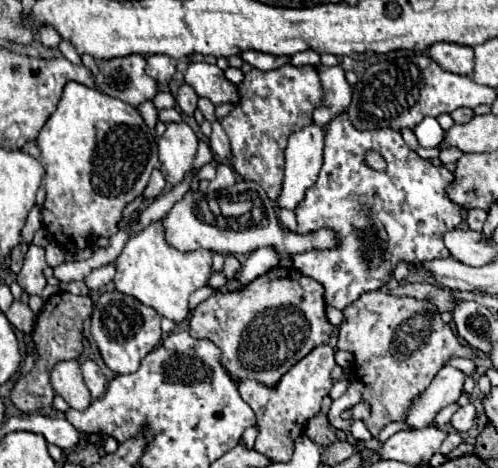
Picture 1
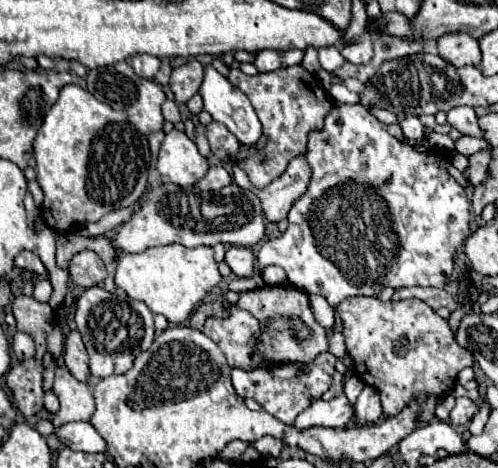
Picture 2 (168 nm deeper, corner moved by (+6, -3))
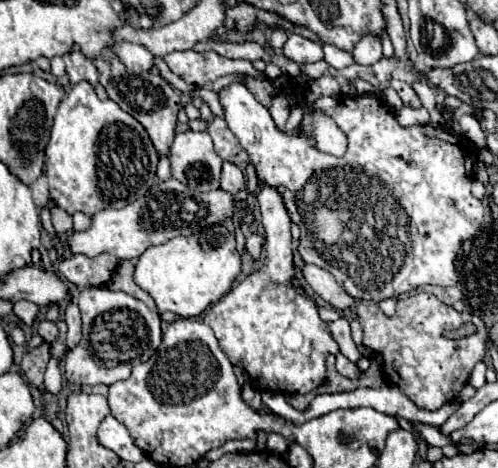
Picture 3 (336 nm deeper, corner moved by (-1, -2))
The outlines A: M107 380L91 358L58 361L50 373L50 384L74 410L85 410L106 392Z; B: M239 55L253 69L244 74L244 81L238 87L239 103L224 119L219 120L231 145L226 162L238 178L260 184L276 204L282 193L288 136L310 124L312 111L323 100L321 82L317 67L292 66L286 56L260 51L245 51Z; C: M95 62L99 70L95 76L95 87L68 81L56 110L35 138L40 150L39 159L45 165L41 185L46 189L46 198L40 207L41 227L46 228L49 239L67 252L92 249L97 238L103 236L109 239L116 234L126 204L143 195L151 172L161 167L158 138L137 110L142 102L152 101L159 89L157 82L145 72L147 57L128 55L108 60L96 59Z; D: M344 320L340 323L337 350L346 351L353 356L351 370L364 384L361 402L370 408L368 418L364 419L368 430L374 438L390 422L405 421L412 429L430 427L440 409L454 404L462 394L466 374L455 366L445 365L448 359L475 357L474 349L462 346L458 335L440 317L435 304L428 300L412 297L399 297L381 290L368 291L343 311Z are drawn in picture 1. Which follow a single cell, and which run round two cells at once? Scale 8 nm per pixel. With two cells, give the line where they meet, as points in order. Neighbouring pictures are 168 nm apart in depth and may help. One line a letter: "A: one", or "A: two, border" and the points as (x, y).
A: two, border (81, 360), (79, 367), (91, 400)
B: two, border (288, 63), (284, 63), (274, 69), (262, 70), (256, 67), (253, 68)
C: two, border (95, 87), (107, 95), (126, 101), (136, 107)
D: two, border (445, 365), (435, 374), (410, 405), (405, 421)

